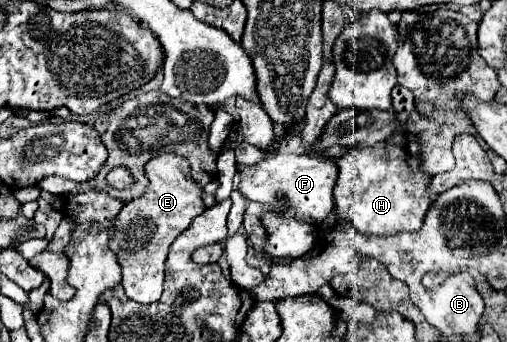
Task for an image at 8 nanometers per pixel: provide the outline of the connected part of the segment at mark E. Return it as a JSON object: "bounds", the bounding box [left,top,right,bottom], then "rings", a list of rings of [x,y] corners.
{"bounds":[110,153,206,305],"rings":[[[160,153],[152,157],[144,167],[144,175],[148,179],[144,193],[126,203],[116,217],[110,247],[118,255],[122,267],[122,287],[126,289],[126,295],[138,303],[148,305],[156,301],[156,295],[162,291],[168,247],[192,225],[194,217],[206,211],[202,203],[204,191],[188,175],[188,171],[188,161],[182,155]]]}

